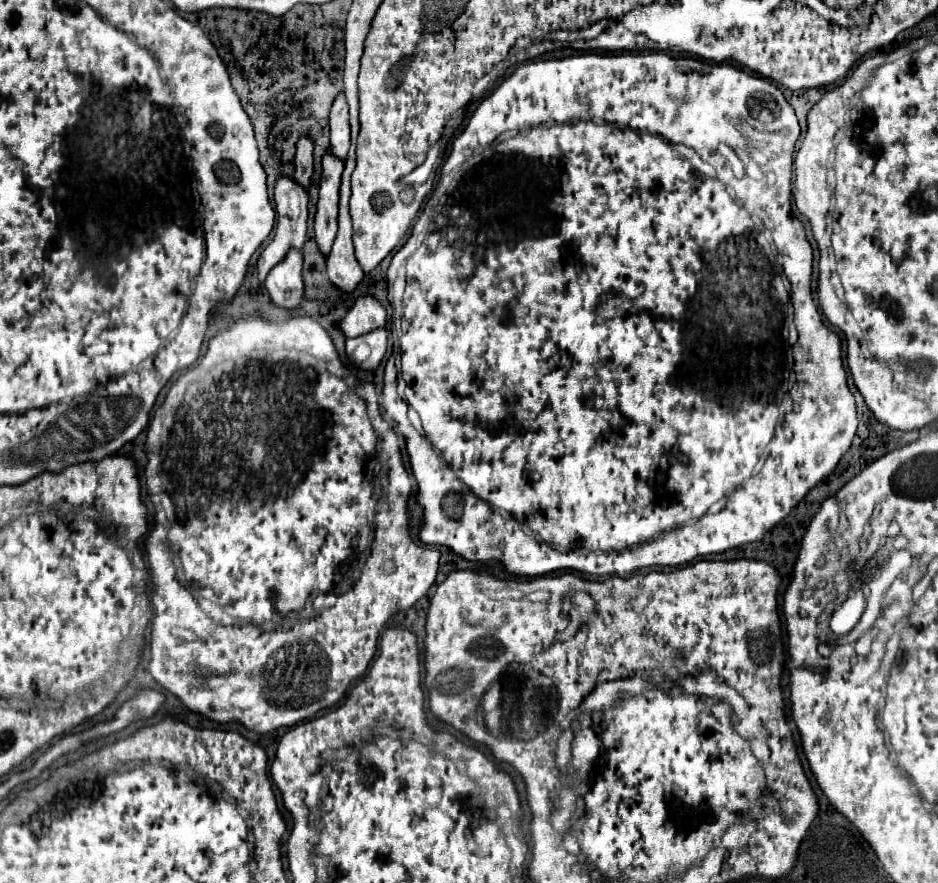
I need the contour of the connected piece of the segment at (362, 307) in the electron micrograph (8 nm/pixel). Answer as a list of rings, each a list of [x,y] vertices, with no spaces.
[[[359,296],[355,304],[349,308],[347,316],[341,320],[341,330],[347,338],[355,338],[385,326],[385,322],[387,322],[385,306],[373,296]]]

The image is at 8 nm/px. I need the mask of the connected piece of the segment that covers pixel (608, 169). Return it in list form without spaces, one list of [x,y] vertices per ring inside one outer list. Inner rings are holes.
[[[591,52],[563,60],[531,62],[517,68],[489,98],[485,98],[479,104],[465,130],[455,138],[451,146],[451,156],[445,162],[445,170],[449,170],[459,165],[455,164],[457,160],[453,160],[453,156],[463,156],[459,172],[449,176],[449,182],[439,186],[429,198],[431,206],[427,218],[429,230],[423,244],[417,250],[415,244],[405,244],[403,248],[399,248],[387,270],[388,300],[392,307],[392,316],[400,317],[399,351],[403,380],[407,382],[405,398],[419,412],[427,440],[447,460],[445,462],[439,456],[439,452],[435,452],[435,448],[431,448],[431,444],[427,444],[427,440],[421,438],[421,434],[415,432],[415,428],[411,426],[407,402],[397,394],[397,370],[389,360],[384,367],[381,398],[385,412],[401,426],[407,438],[411,470],[419,482],[417,502],[423,506],[425,512],[425,526],[419,534],[421,542],[447,546],[467,560],[505,562],[507,572],[519,576],[533,578],[533,576],[545,576],[553,570],[567,568],[597,576],[615,574],[625,578],[625,572],[633,572],[639,568],[681,566],[697,556],[719,554],[729,548],[739,548],[743,544],[761,540],[767,532],[771,532],[779,522],[783,522],[791,514],[791,510],[807,496],[807,492],[813,486],[817,486],[823,478],[827,478],[835,470],[837,462],[851,448],[851,440],[857,432],[857,412],[855,412],[855,398],[849,392],[847,374],[841,360],[841,340],[835,332],[831,332],[823,324],[823,318],[813,302],[813,290],[811,290],[813,248],[807,240],[803,222],[791,214],[791,166],[799,132],[801,128],[793,108],[787,104],[785,96],[771,80],[735,68],[733,64],[717,64],[695,58],[671,58],[669,54],[657,54],[657,52],[651,54]],[[759,92],[769,94],[777,104],[777,112],[769,122],[763,122],[753,114],[753,110],[757,110],[759,106],[755,102],[755,94]],[[675,146],[693,148],[701,156],[701,160],[705,160],[715,168],[715,178],[703,176],[699,170],[695,170],[691,162],[683,158]],[[737,286],[749,292],[739,292],[739,306],[733,308],[733,302],[737,302]],[[791,368],[795,370],[797,382],[789,390],[789,406],[785,406],[785,414],[781,416],[781,410],[777,410],[779,408],[777,392],[781,384],[781,396],[785,400]],[[489,504],[507,510],[515,520],[511,518],[507,520],[501,514],[493,512]],[[671,514],[677,514],[677,526],[681,524],[679,528],[671,524]],[[517,520],[521,524],[527,524],[527,528],[537,532],[543,540],[539,540],[539,536],[535,536],[533,532],[527,534]]]

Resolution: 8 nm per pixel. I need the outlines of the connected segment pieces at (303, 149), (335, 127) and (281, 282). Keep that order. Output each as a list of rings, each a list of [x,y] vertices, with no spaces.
[[[301,136],[299,142],[297,142],[295,174],[293,174],[293,178],[295,178],[301,186],[309,188],[311,176],[313,176],[313,144],[311,144],[311,138],[309,138],[309,136]]]
[[[343,92],[333,102],[331,114],[329,114],[329,126],[331,126],[331,152],[339,156],[341,160],[347,158],[349,150],[349,108],[347,108],[347,98]]]
[[[291,248],[287,256],[269,272],[265,288],[271,294],[271,300],[283,308],[299,308],[303,300],[303,254],[301,250]]]

